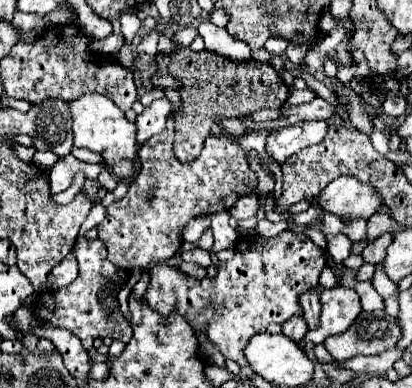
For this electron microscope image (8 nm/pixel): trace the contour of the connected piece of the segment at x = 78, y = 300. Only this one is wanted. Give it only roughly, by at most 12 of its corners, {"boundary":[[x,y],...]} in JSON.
{"boundary":[[79,236],[77,280],[33,306],[73,332],[87,352],[97,336],[131,340],[117,296],[129,272],[107,260],[99,238]]}

